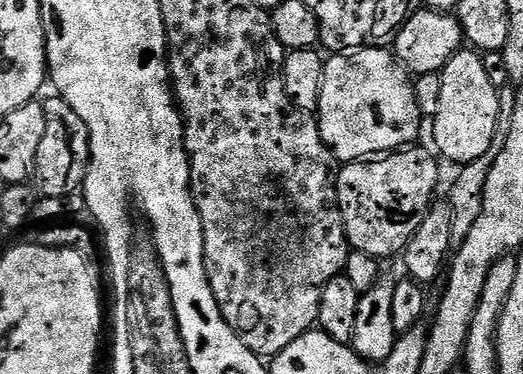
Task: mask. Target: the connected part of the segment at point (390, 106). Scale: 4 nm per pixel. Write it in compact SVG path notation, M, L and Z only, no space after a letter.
M385 47L359 48L349 54L334 54L325 61L326 69L318 103L318 129L338 162L358 162L375 154L389 154L413 145L418 136L418 123L424 117L418 112L414 80L398 63L393 51Z

